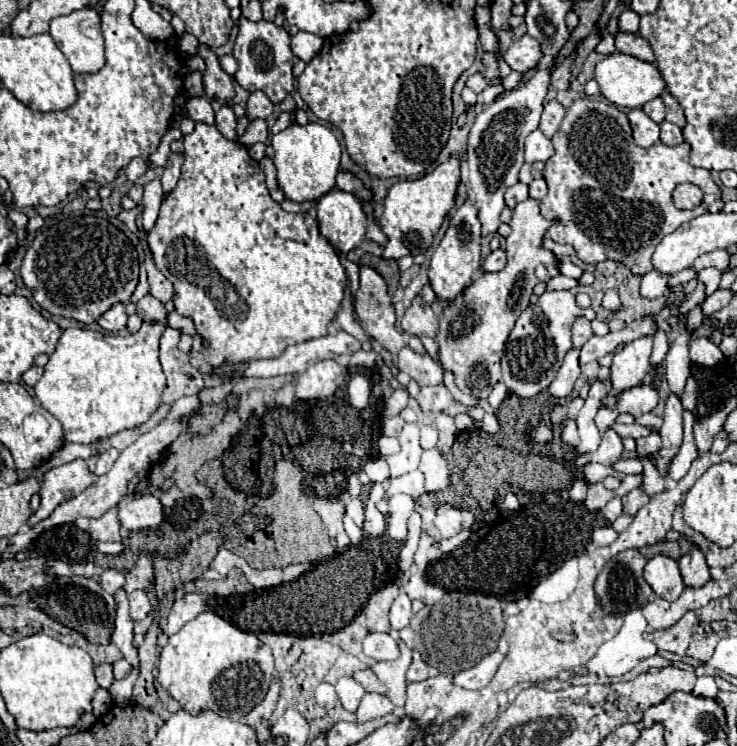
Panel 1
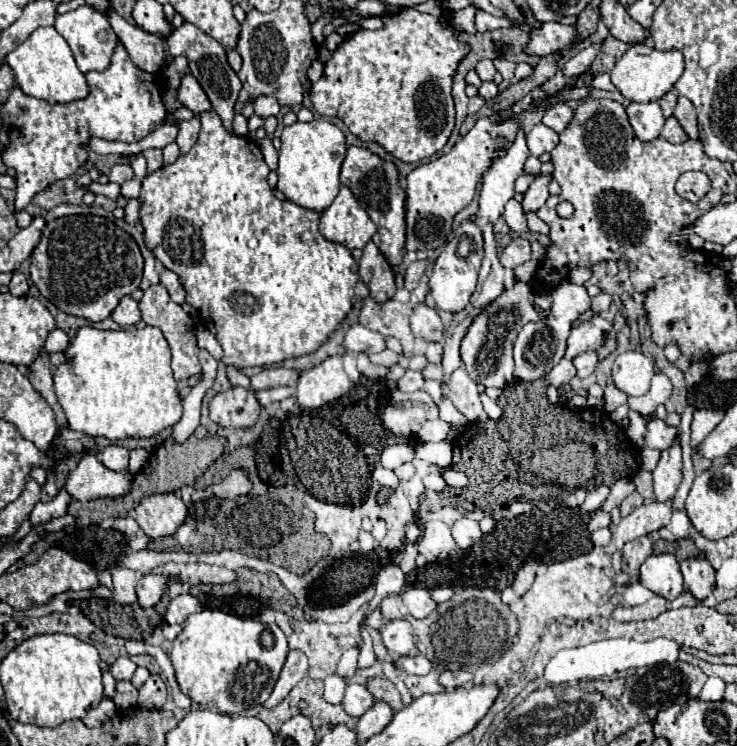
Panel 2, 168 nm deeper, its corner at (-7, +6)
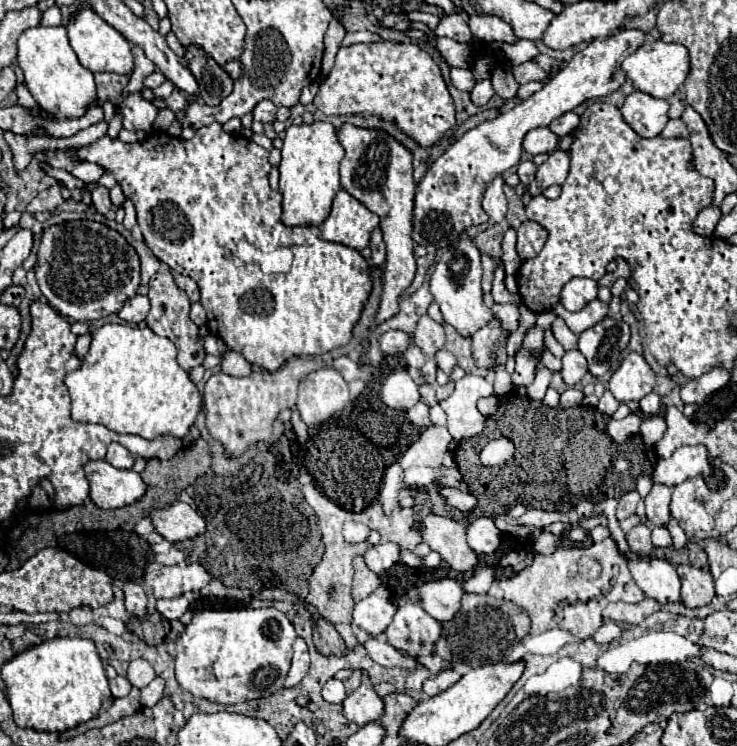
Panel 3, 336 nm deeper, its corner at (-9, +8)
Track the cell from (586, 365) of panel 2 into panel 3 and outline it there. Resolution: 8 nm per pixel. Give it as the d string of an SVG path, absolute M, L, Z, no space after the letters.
M570 350L570 352L566 352L562 356L560 374L562 374L562 378L564 378L564 382L568 386L570 384L578 384L584 378L586 372L588 372L588 362L586 362L586 358L582 358L580 350Z

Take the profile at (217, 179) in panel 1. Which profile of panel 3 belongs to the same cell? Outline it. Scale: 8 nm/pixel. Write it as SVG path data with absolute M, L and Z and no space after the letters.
M214 122L202 130L196 130L192 140L180 140L174 138L170 134L148 134L148 138L140 144L124 144L120 140L112 140L108 136L102 136L98 142L74 150L76 156L80 160L88 160L88 162L96 162L100 166L104 166L108 172L114 174L116 182L122 186L126 198L130 198L136 206L138 212L138 224L142 228L144 234L144 242L148 244L148 248L152 250L152 254L162 260L164 264L168 264L172 270L190 276L198 288L200 288L200 304L204 306L206 314L208 314L208 328L214 336L222 338L224 344L228 346L228 350L240 352L250 364L256 364L264 370L274 372L276 368L280 368L288 358L292 356L316 356L316 354L326 354L338 346L348 344L350 336L352 336L352 326L356 324L356 320L360 318L362 306L368 300L368 294L372 290L372 282L368 276L368 262L362 258L362 254L354 248L348 248L344 244L336 244L336 242L326 242L320 238L320 228L318 226L284 226L282 224L282 194L274 192L268 186L268 174L270 174L270 162L268 162L268 150L264 150L262 146L258 146L256 142L240 136L240 134L228 134L222 130L222 124Z

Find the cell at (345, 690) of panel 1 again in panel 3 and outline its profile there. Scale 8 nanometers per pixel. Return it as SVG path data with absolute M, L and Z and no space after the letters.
M362 670L362 683L346 700L344 700L344 716L358 726L366 726L370 722L380 720L384 704L382 698L372 690L372 683L366 671Z

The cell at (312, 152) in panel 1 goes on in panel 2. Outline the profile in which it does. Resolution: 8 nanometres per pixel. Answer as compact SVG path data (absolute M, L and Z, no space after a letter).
M328 120L296 122L282 130L282 148L278 152L278 190L284 196L308 210L324 212L340 190L340 166L346 156L346 138L338 126Z

